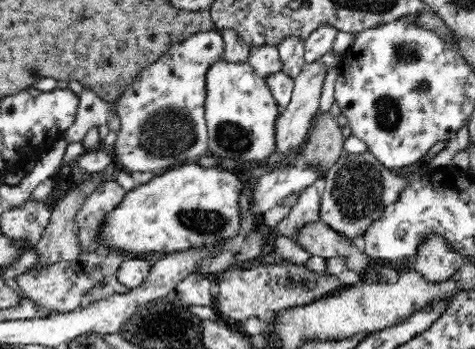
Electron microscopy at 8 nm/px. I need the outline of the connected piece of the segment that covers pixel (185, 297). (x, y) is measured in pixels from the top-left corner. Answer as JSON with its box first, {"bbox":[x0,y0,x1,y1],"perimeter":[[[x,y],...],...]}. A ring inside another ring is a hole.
{"bbox":[175,271,214,308],"perimeter":[[[198,271],[187,275],[175,287],[177,298],[185,305],[200,305],[214,308],[214,279],[204,276]]]}

